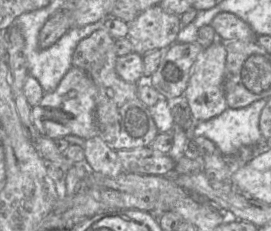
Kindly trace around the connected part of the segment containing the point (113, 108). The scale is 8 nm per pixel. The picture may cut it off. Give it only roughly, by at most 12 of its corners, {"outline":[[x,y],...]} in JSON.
{"outline":[[104,29],[77,45],[72,66],[98,89],[98,135],[115,151],[159,133],[138,83],[116,73]]}

